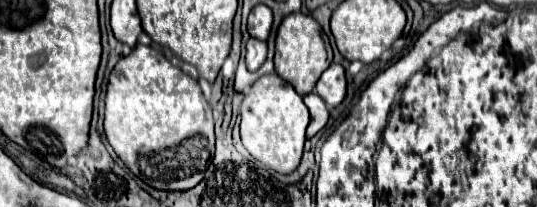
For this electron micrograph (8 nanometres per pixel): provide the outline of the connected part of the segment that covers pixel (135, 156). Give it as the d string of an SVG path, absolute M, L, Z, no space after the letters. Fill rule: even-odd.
M136 44L128 56L122 56L112 68L106 90L106 112L104 112L104 134L128 166L128 170L158 190L188 190L196 186L214 156L214 122L206 110L206 98L194 78L172 66L166 56L154 46Z

